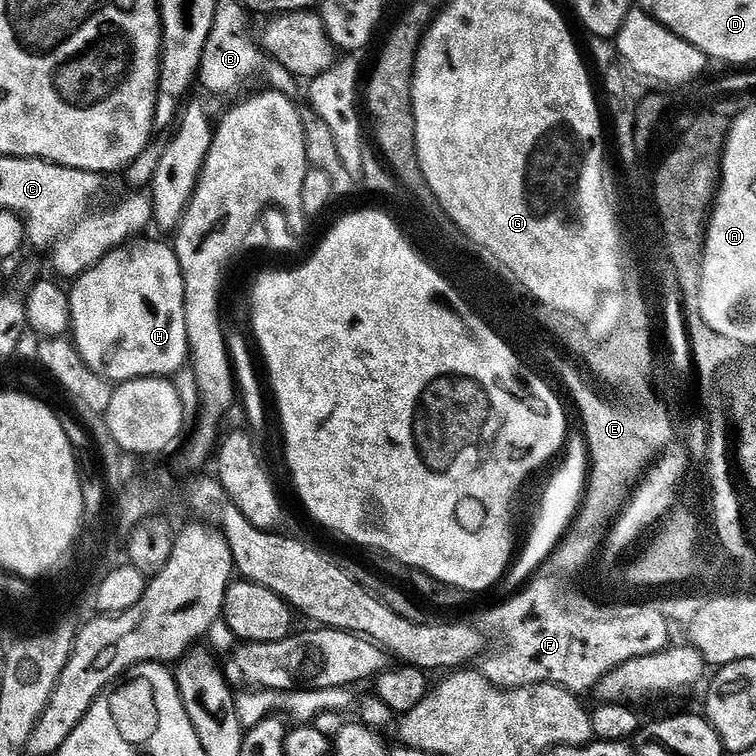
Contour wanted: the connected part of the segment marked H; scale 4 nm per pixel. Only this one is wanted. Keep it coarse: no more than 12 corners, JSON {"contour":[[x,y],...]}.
{"contour":[[137,238],[71,281],[70,336],[109,382],[189,363],[171,243]]}

